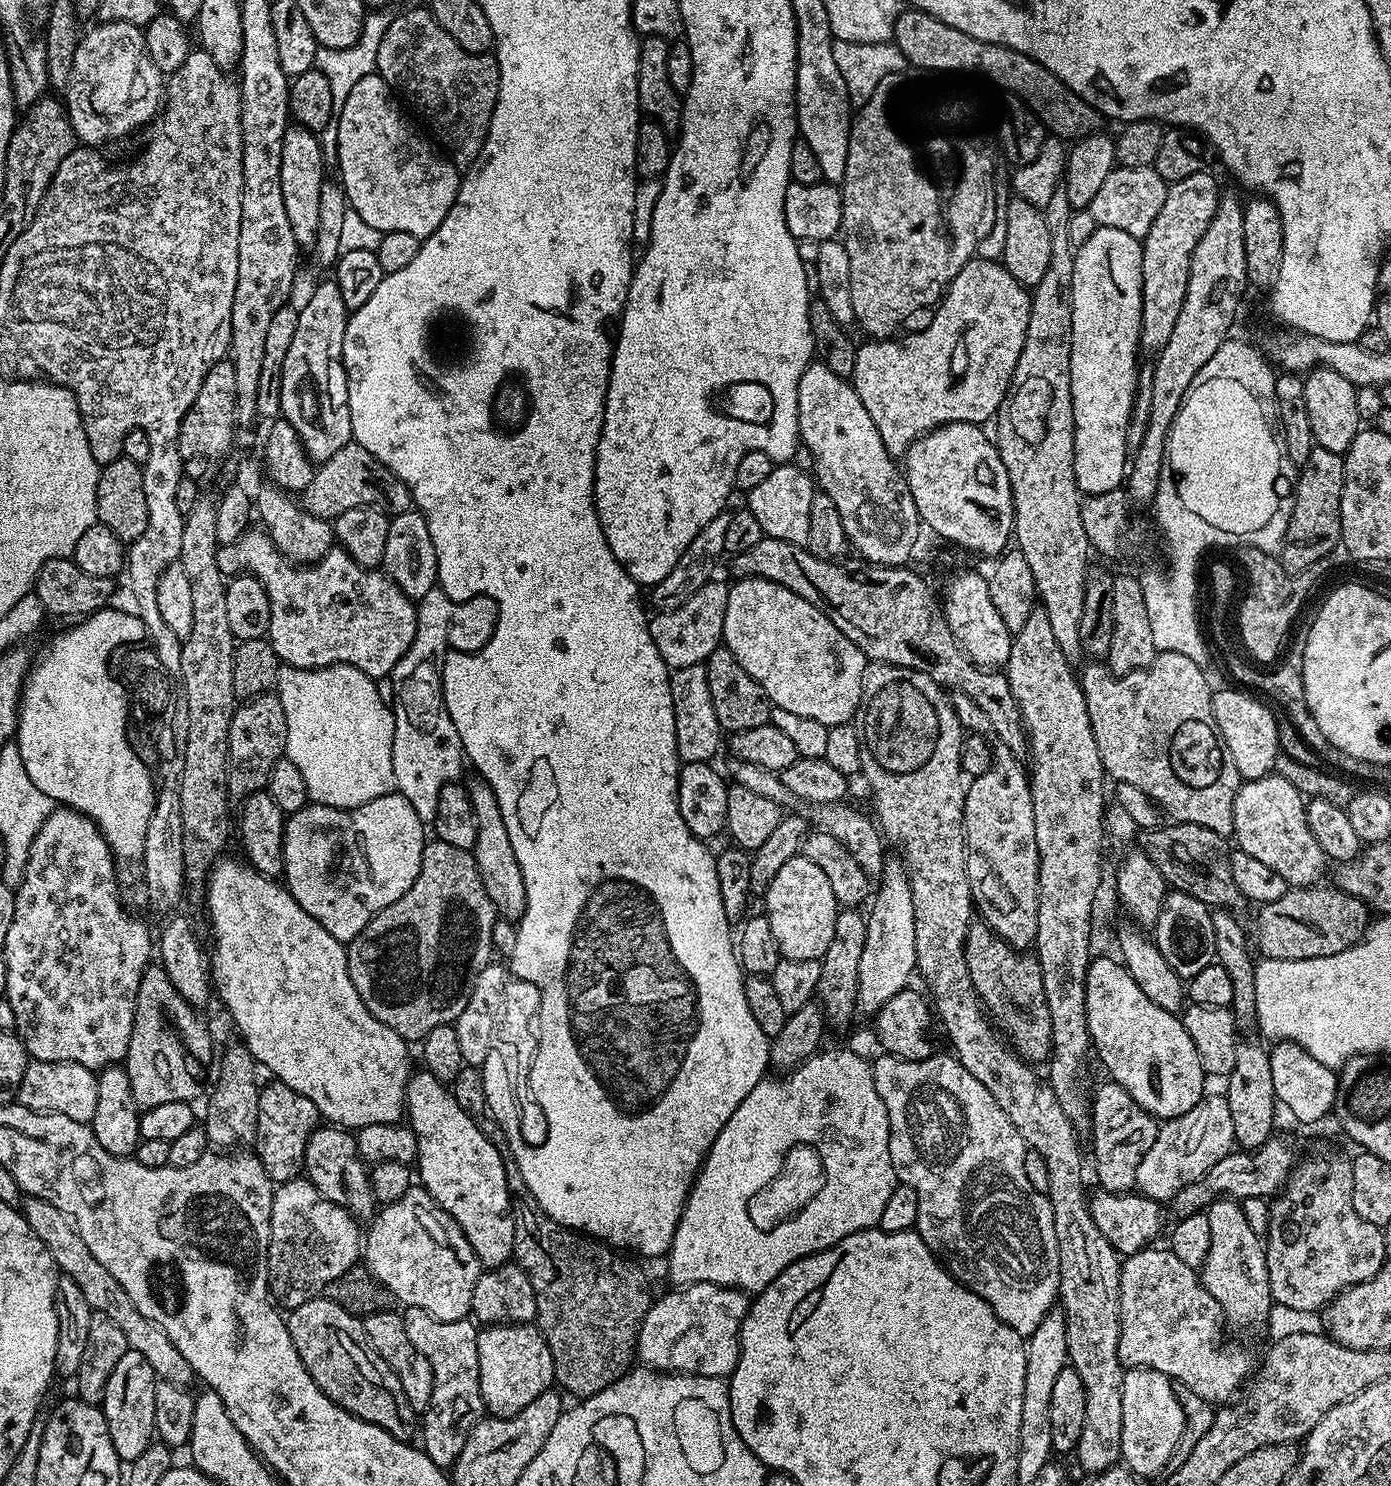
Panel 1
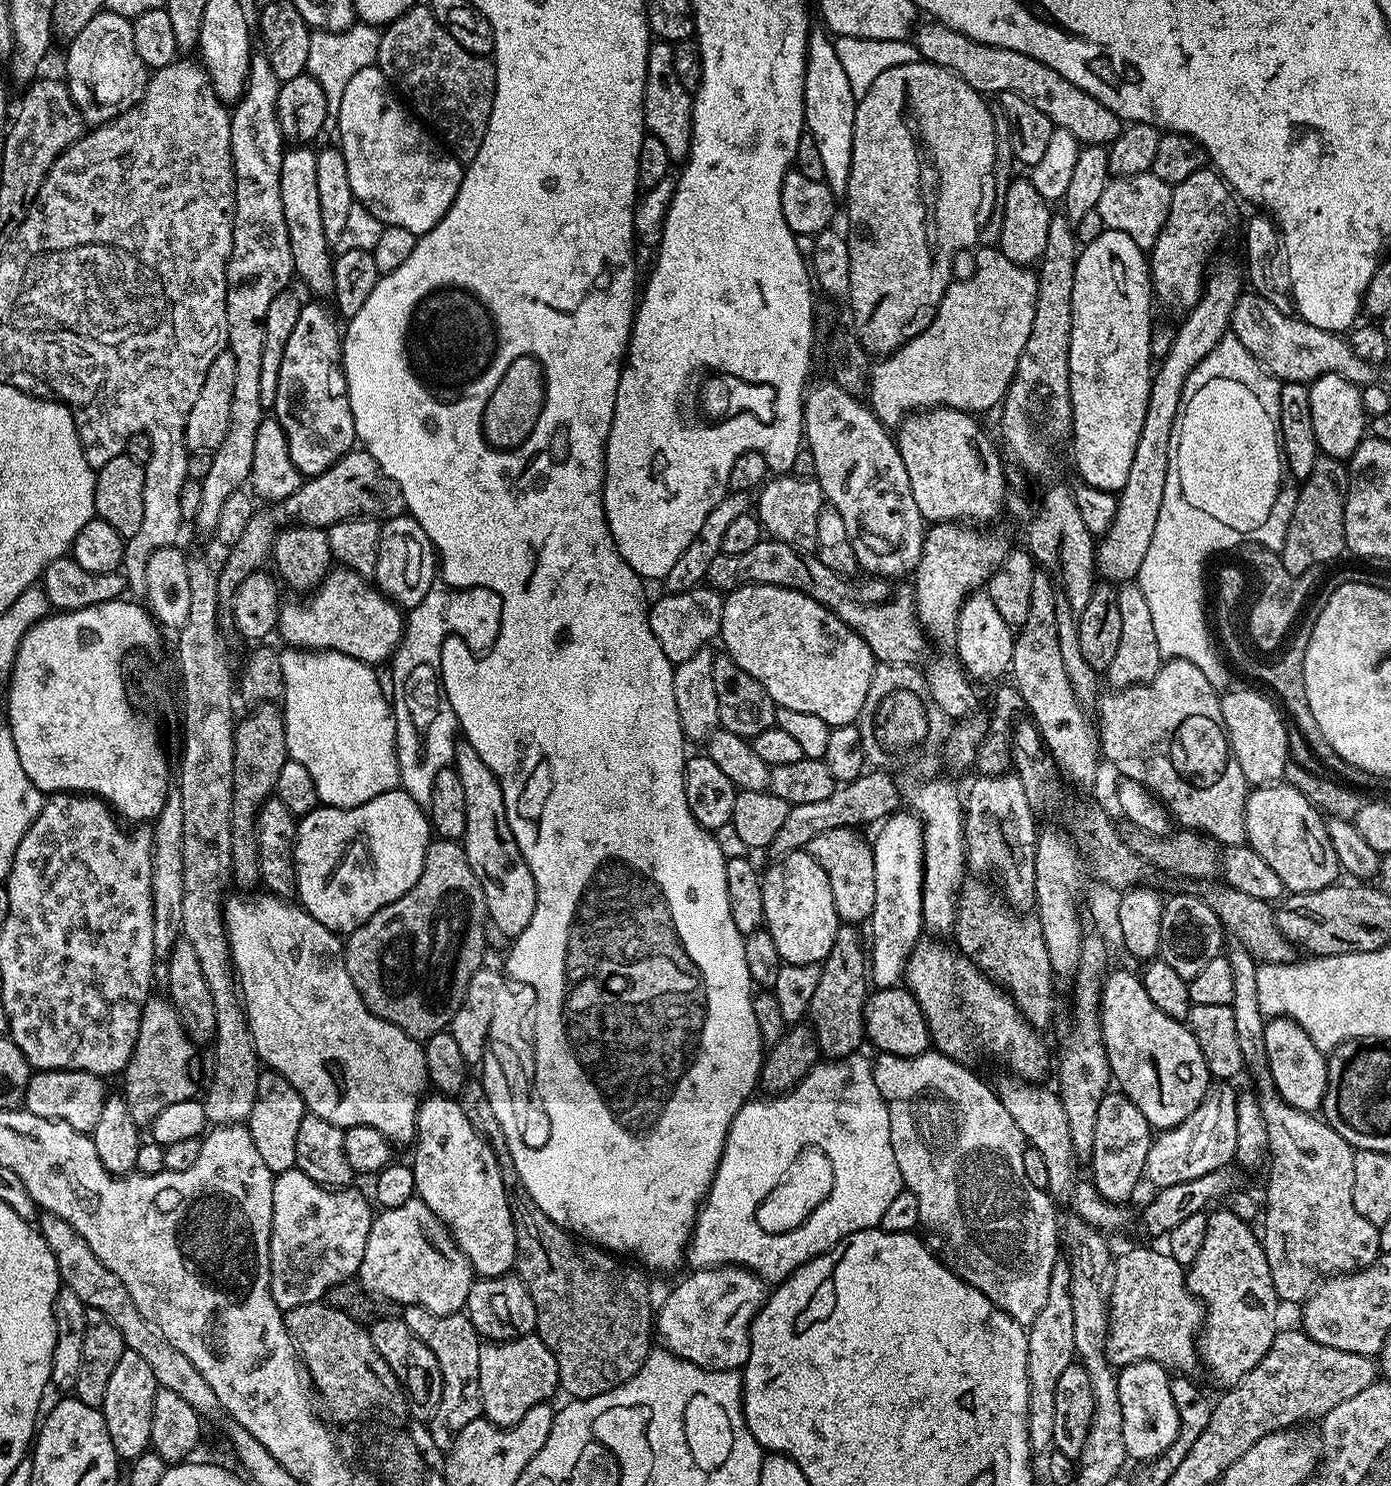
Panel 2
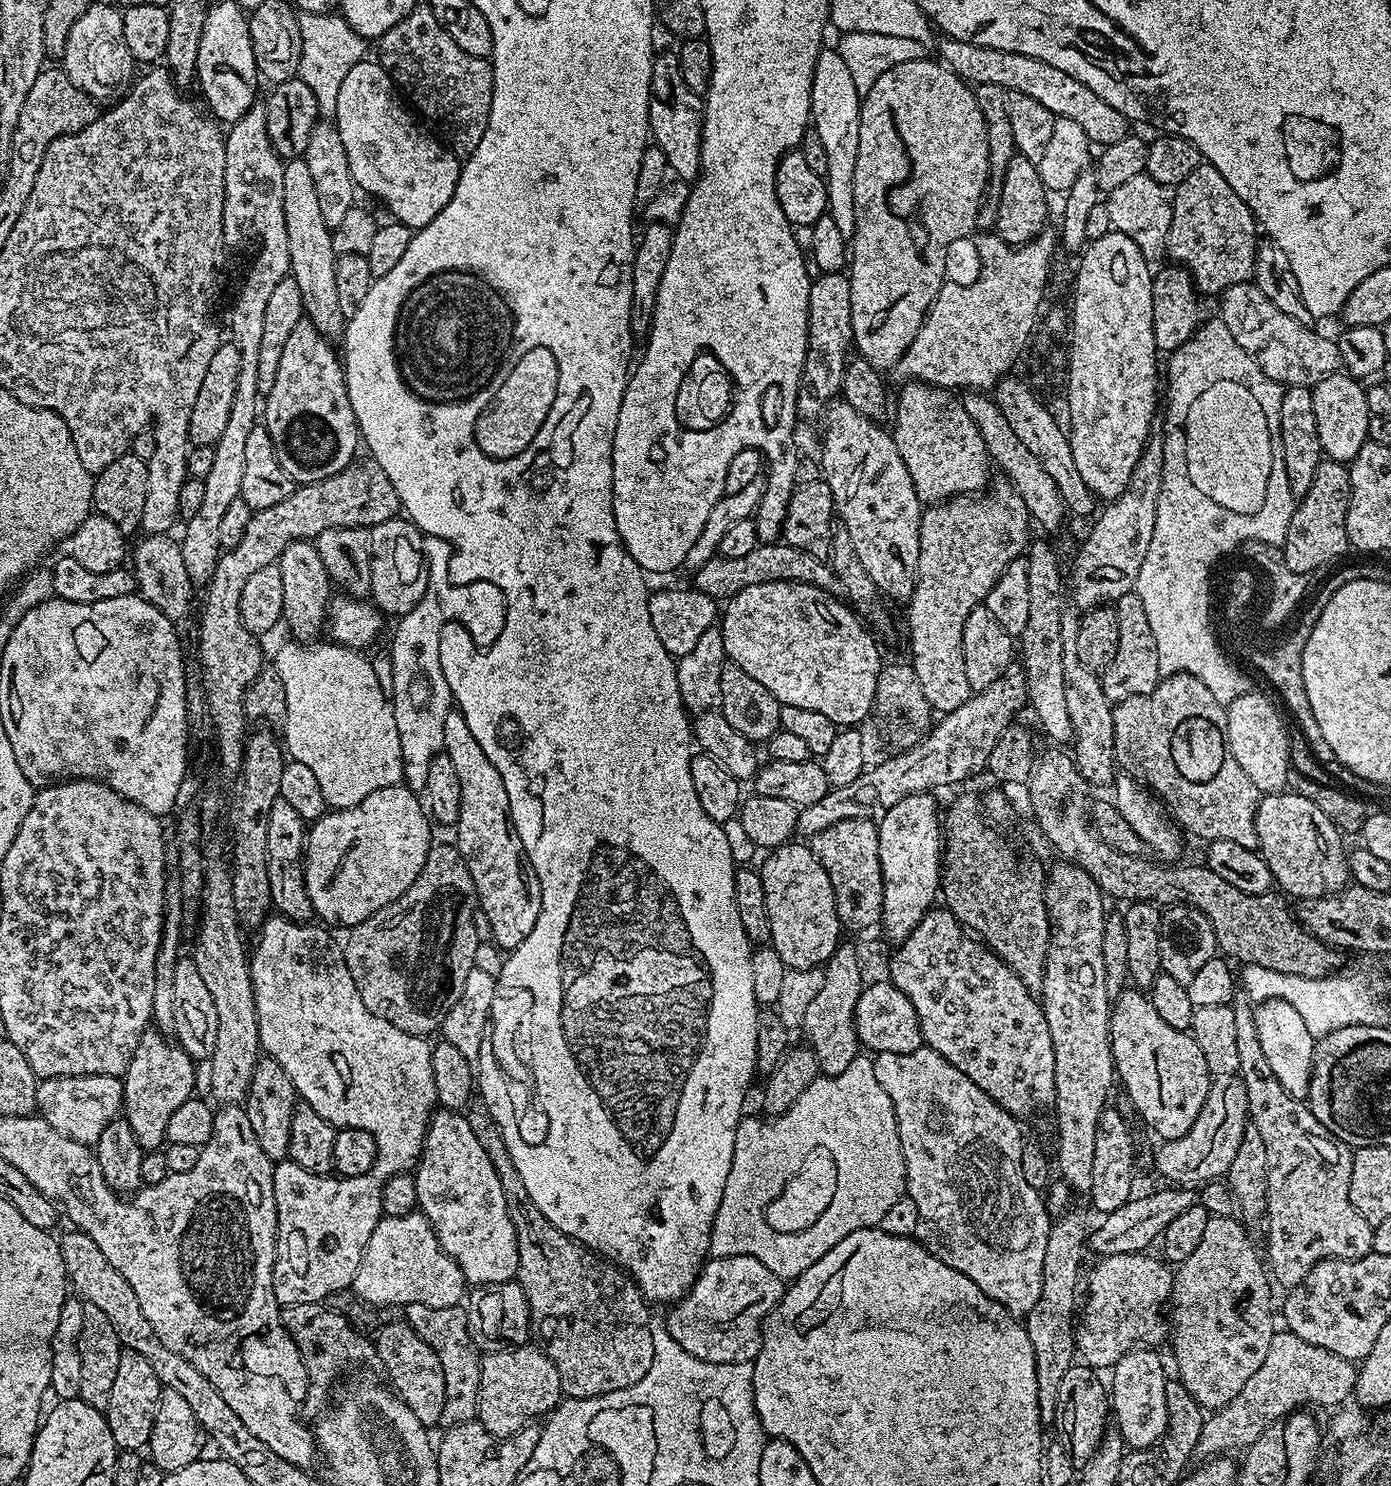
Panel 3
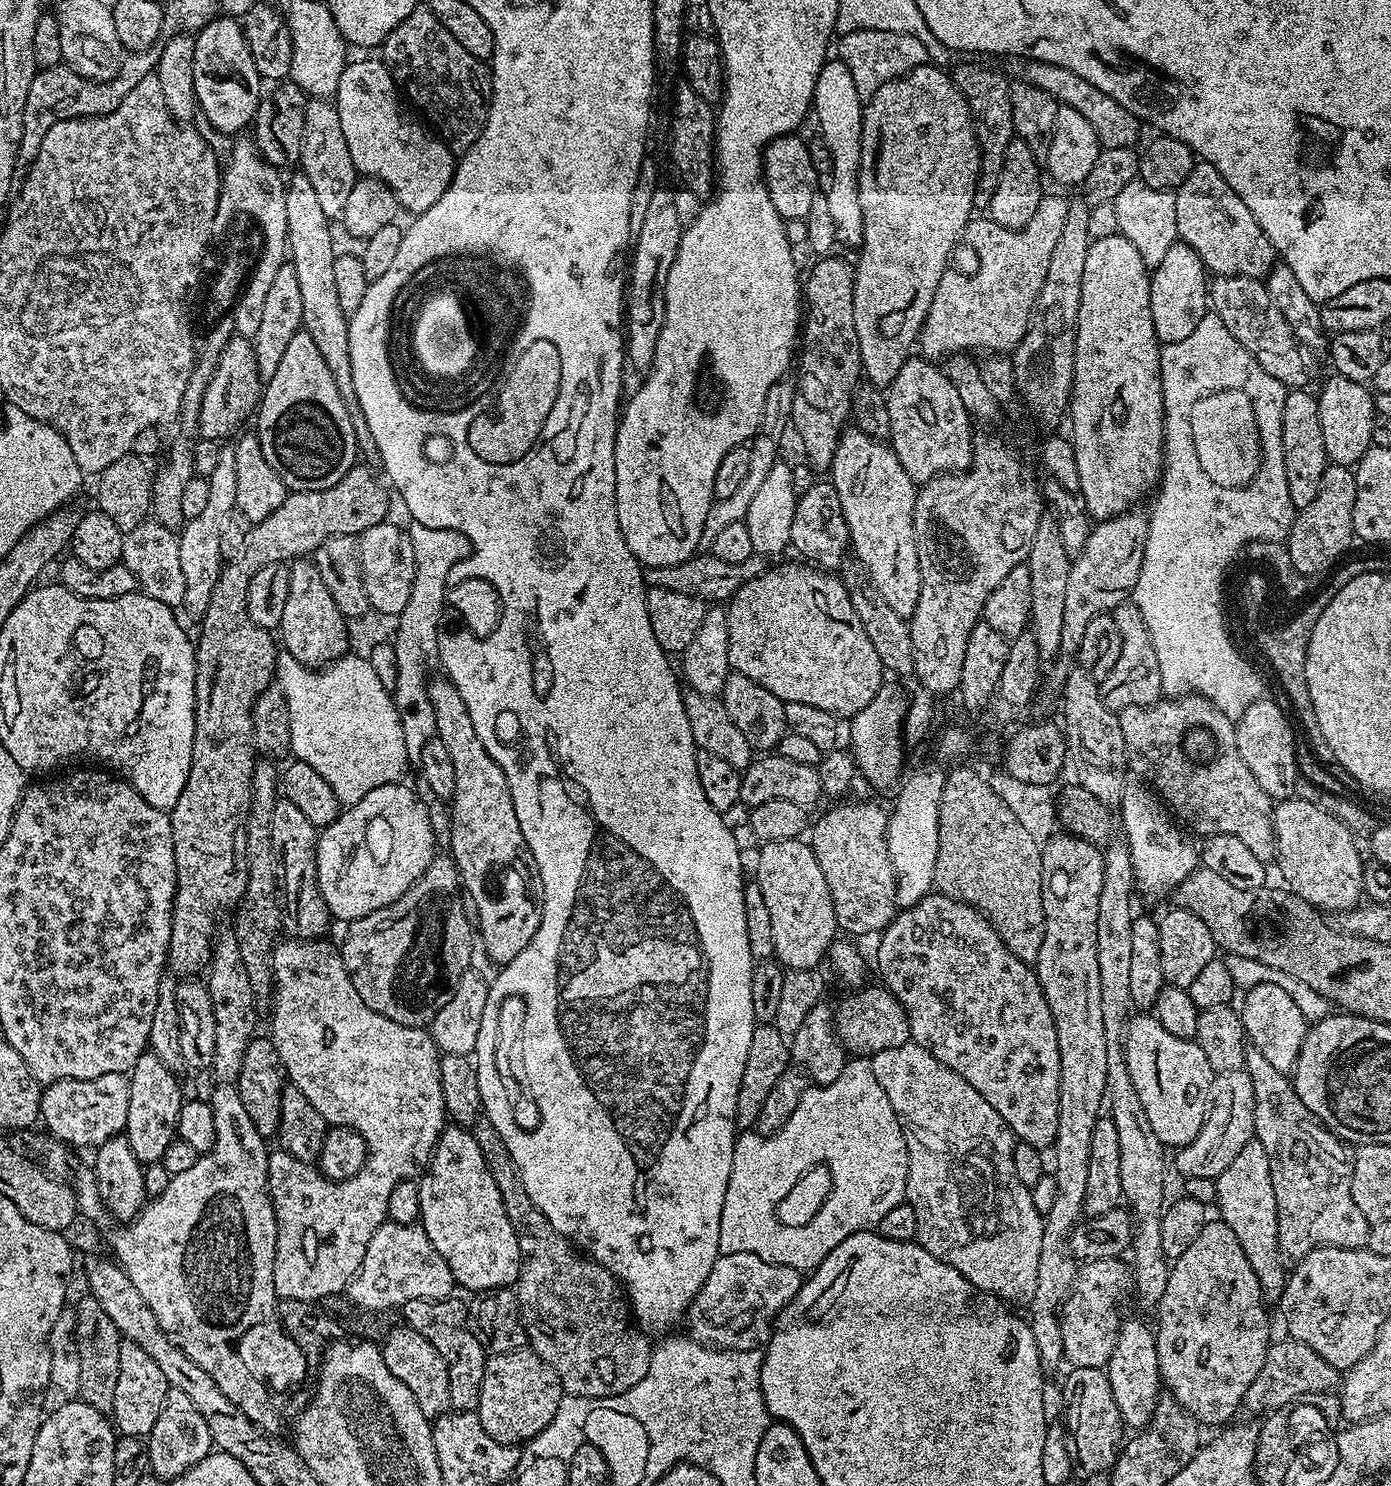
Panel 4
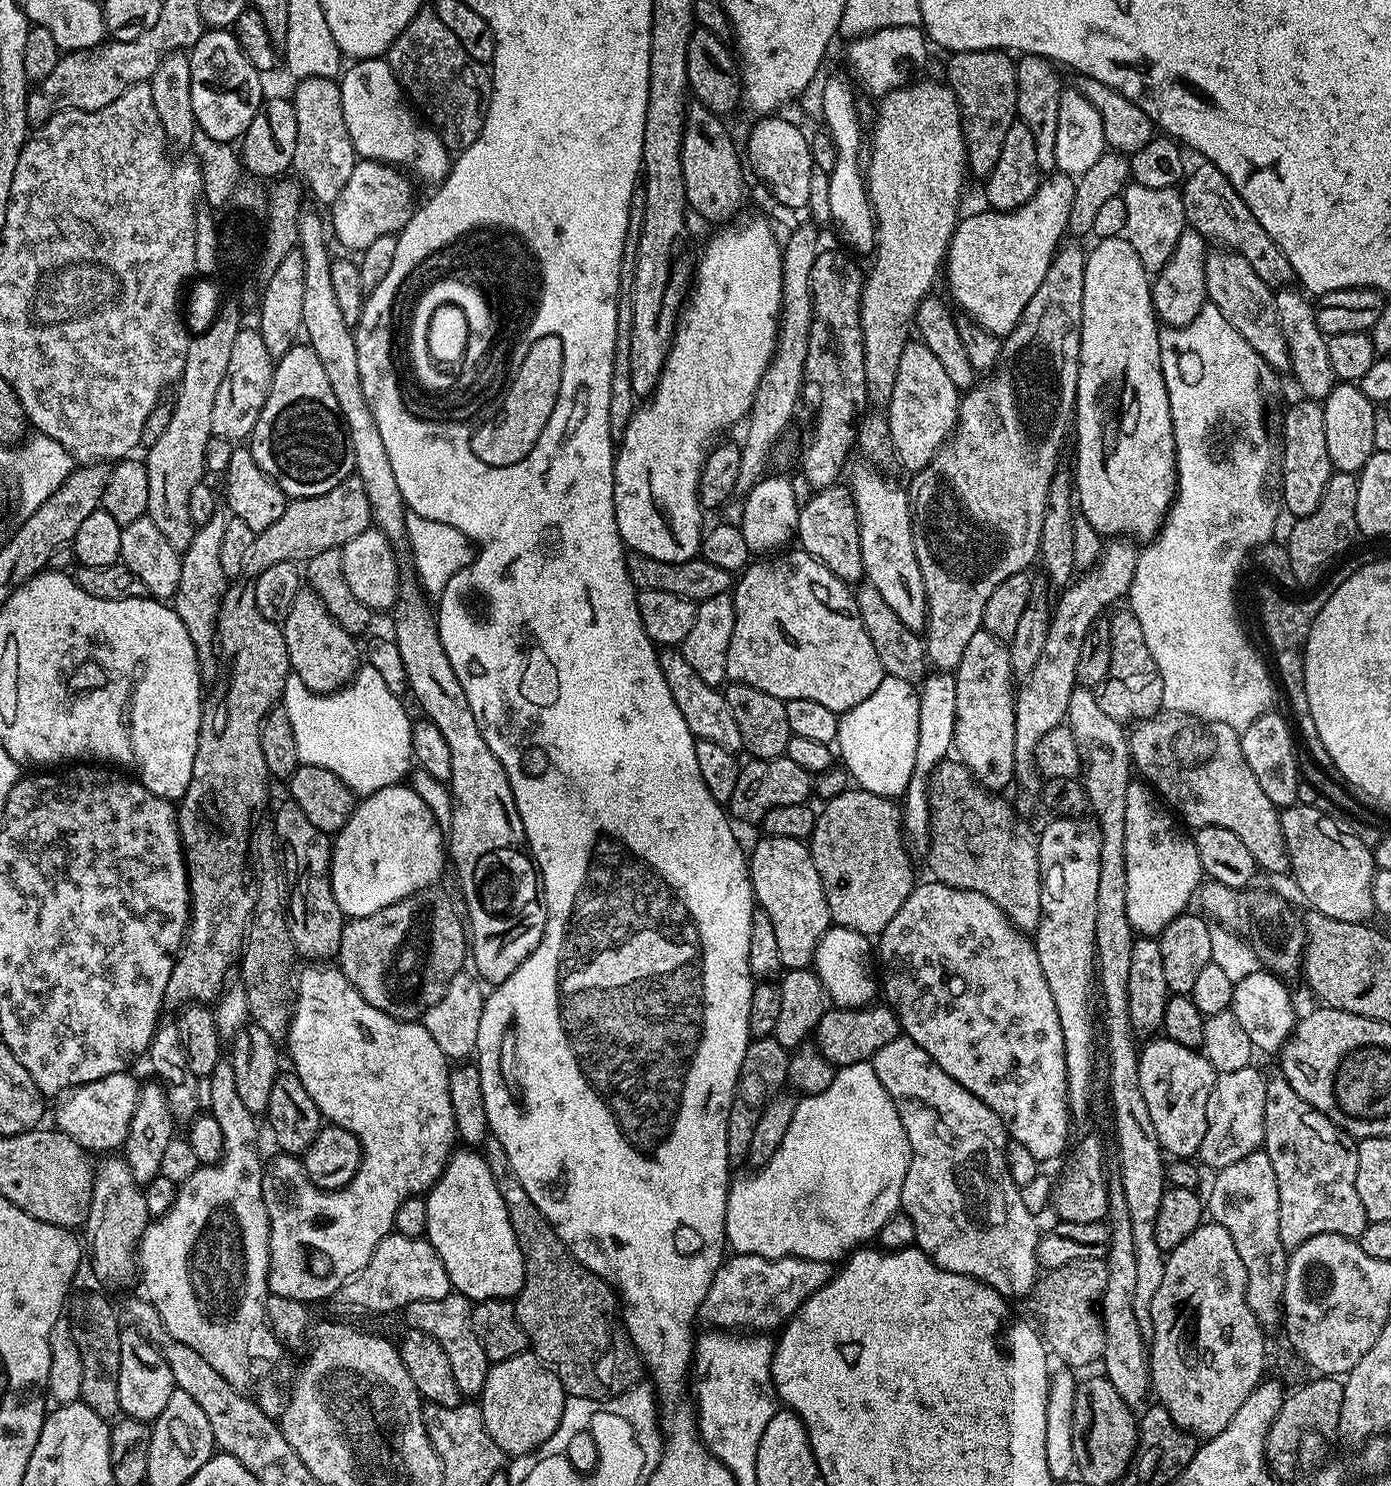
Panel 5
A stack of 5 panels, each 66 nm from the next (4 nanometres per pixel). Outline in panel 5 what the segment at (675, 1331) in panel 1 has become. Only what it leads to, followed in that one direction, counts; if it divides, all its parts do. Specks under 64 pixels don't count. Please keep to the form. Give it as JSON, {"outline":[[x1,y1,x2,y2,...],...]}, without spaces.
{"outline":[[732,1254,720,1265,700,1307,700,1316,724,1330,779,1329,830,1279,829,1265,822,1260,787,1256,767,1260,761,1256]]}

